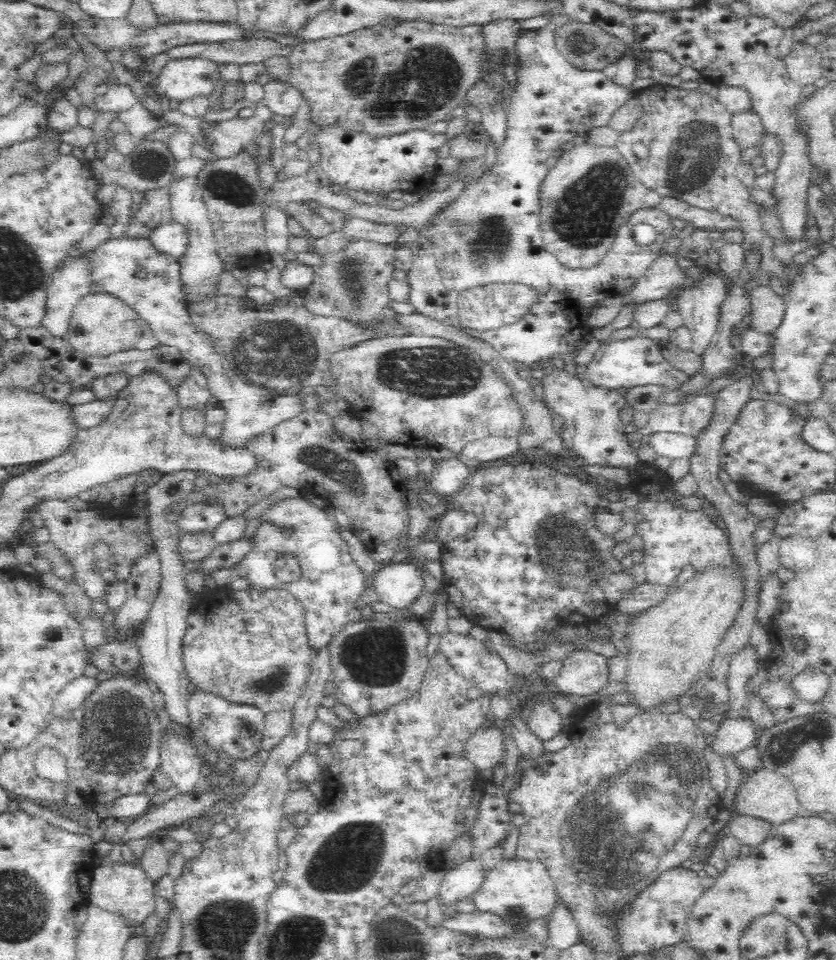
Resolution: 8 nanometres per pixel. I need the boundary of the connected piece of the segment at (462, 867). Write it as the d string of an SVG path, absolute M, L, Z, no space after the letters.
M470 859L445 871L436 895L442 906L448 909L447 912L442 912L444 915L434 924L434 928L443 927L443 922L456 913L456 902L466 900L480 888L485 876L480 868L480 860Z

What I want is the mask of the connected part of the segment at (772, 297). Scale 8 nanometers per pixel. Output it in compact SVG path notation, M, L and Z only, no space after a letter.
M757 285L751 290L753 313L748 330L772 336L780 326L781 302L776 285Z

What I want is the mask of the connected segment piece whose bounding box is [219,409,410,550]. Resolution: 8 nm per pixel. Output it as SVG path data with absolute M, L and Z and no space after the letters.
M308 409L298 416L278 424L261 437L256 437L251 445L248 445L248 449L256 455L258 464L260 464L254 474L219 479L219 488L223 490L225 502L223 509L227 517L238 517L249 506L258 503L267 496L271 496L277 489L290 486L321 497L326 507L342 510L352 520L351 531L358 536L360 542L369 550L395 537L406 536L410 519L406 511L408 488L404 483L404 479L400 477L392 462L385 460L373 448L364 445L358 448L346 448L346 442L342 440L342 436L338 436L334 432L331 418L322 410Z

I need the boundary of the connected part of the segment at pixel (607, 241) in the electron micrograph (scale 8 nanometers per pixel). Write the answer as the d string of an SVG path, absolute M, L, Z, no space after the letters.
M587 141L582 145L574 144L572 149L558 157L552 168L548 168L537 189L537 230L540 232L541 246L556 256L557 261L564 260L560 264L566 268L594 268L606 259L620 228L630 222L636 212L652 208L659 201L661 197L634 176L628 161L615 146L601 147Z

